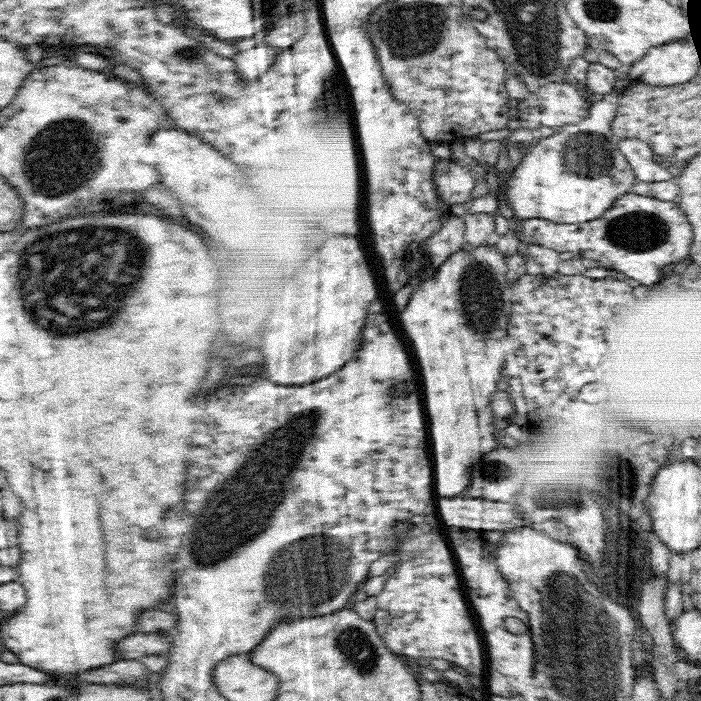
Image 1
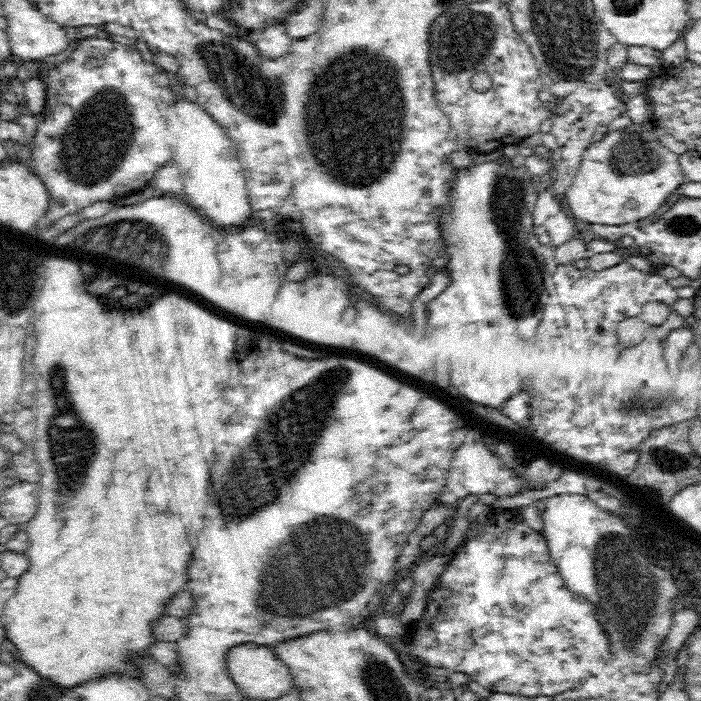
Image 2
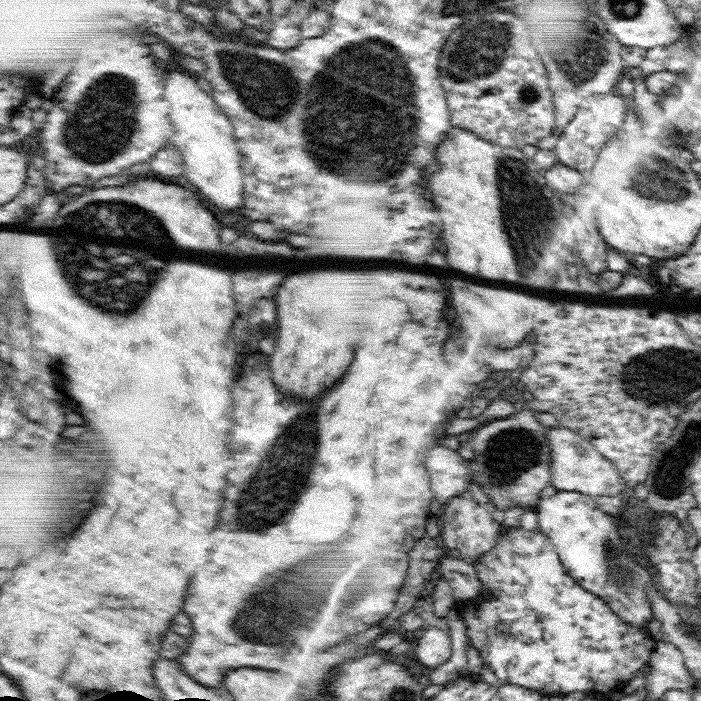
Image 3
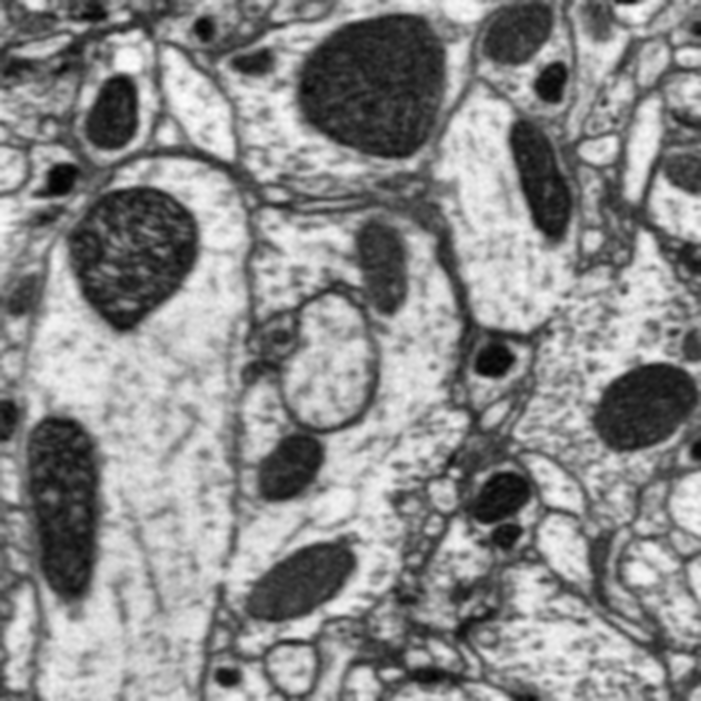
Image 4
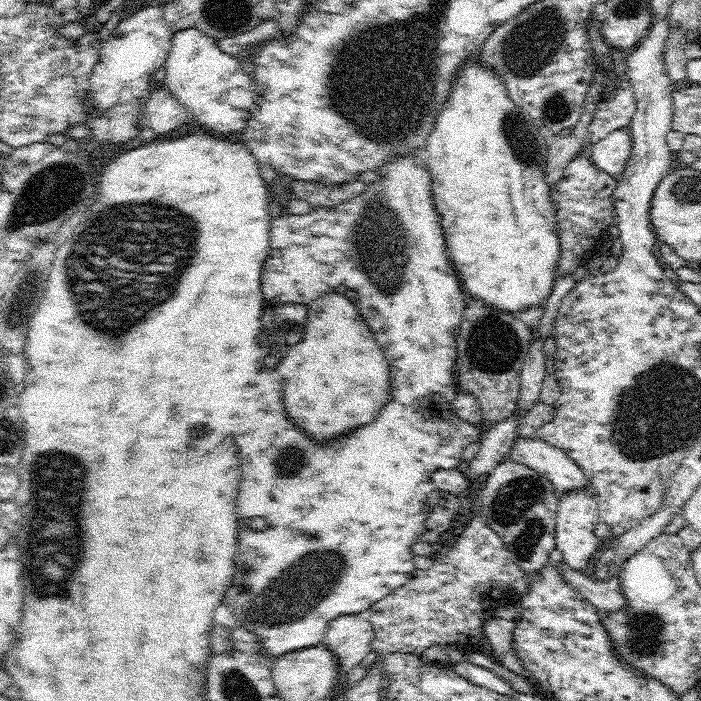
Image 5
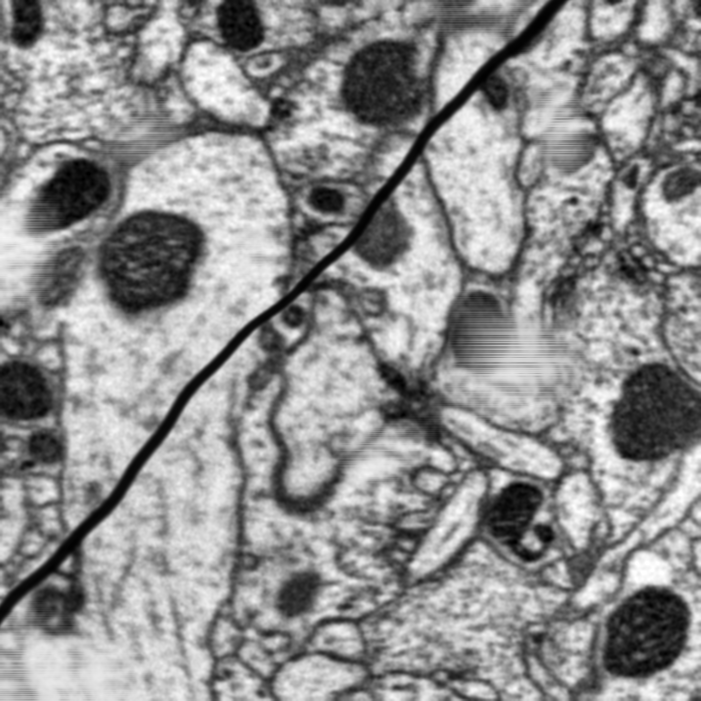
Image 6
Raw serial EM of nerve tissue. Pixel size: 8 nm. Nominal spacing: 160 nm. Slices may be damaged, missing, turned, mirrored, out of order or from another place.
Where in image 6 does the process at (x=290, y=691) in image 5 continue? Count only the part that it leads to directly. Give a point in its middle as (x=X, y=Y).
(x=305, y=687)

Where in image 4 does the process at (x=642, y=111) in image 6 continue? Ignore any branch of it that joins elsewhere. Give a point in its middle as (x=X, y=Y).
(x=601, y=152)

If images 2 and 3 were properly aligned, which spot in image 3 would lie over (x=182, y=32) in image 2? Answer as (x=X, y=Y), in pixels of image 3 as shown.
(x=183, y=31)

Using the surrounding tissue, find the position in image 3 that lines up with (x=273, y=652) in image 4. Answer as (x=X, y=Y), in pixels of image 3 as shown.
(x=258, y=679)

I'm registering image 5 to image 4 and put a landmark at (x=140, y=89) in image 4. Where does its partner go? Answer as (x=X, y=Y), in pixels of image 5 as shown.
(x=140, y=84)

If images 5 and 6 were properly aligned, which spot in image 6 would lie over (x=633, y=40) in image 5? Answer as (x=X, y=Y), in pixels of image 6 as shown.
(x=627, y=11)

